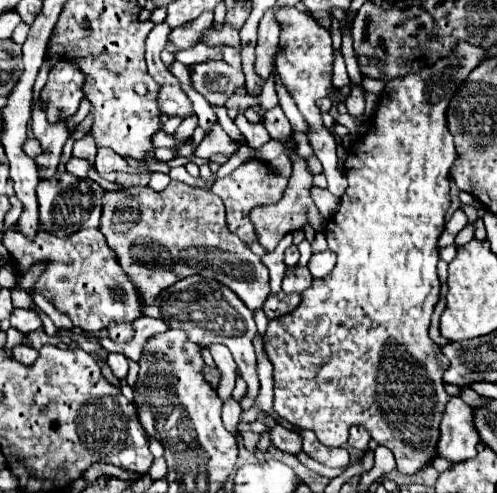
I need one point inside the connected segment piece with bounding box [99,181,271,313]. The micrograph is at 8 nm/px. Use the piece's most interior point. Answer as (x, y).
(159, 238)

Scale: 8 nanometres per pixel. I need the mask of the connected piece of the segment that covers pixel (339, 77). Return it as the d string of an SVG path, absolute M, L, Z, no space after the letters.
M334 50L332 84L335 88L339 89L349 85L349 83L350 78L346 70L344 58L339 51Z

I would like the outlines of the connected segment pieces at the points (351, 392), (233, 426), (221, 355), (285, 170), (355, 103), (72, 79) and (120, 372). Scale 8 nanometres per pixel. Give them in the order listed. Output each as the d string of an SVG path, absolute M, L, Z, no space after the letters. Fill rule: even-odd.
M461 43L459 49L449 59L441 59L433 67L425 67L417 73L411 73L411 75L405 75L401 79L393 79L387 83L385 91L381 93L377 113L373 117L373 131L369 135L361 137L349 149L349 155L345 159L345 175L349 181L349 187L345 191L347 199L345 199L345 195L341 197L341 205L339 205L337 213L331 217L331 223L325 225L325 237L327 237L329 249L335 251L335 255L337 255L337 265L325 279L315 279L313 285L307 291L303 291L303 301L295 311L269 321L267 333L263 337L269 361L273 363L273 375L275 375L275 407L273 409L277 415L285 417L295 427L313 431L317 435L319 443L323 443L327 447L345 445L347 435L349 435L349 427L353 423L361 423L371 431L373 439L379 445L393 451L395 461L397 461L397 471L403 475L417 473L419 469L427 467L437 457L439 423L441 423L441 415L445 411L445 405L451 399L451 395L445 391L445 385L443 385L443 371L449 369L449 359L441 353L439 345L429 339L429 333L427 333L429 321L431 321L431 315L433 315L433 309L439 301L439 291L441 291L441 283L437 277L437 261L439 261L437 239L443 231L445 213L451 203L449 201L449 167L455 161L453 137L449 135L449 129L445 129L445 107L449 105L451 95L457 91L457 87L469 75L469 71L473 71L473 67L477 67L479 59L481 59L481 51L477 51L477 47Z
M229 399L225 405L223 405L223 425L229 429L231 435L235 435L239 439L239 431L237 431L237 425L239 425L239 415L241 415L241 407Z
M209 345L213 361L217 365L217 369L221 371L221 387L217 389L217 395L223 399L223 403L231 397L231 391L235 387L235 361L231 357L231 351L225 345Z
M283 153L276 159L270 162L270 167L278 174L289 178L292 173L292 163L289 163L289 158Z
M351 85L351 95L349 95L347 103L345 103L347 105L347 113L351 117L361 117L363 111L365 111L365 99L363 99L363 93L361 91L363 91L361 87Z
M59 59L49 71L49 79L41 91L41 101L45 103L45 113L49 123L59 123L77 113L81 103L81 85L85 75L77 69L73 61Z
M109 353L109 359L107 359L113 375L117 379L125 379L127 377L127 371L129 371L129 361L123 357L123 355L117 355L117 353Z

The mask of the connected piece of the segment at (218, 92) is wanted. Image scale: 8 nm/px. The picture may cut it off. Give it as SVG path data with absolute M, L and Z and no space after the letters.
M211 61L205 65L195 65L191 69L191 81L195 89L217 107L223 107L225 101L239 89L245 87L245 75L241 69L233 69L225 61Z

